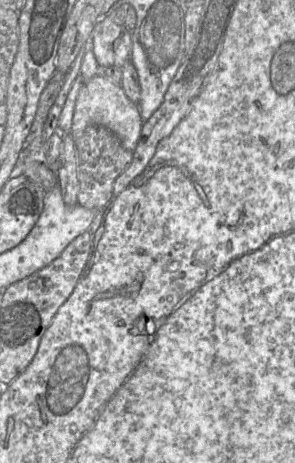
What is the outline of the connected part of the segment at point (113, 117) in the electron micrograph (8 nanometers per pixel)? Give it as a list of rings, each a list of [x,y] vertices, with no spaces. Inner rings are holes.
[[[102,73],[84,82],[75,105],[70,134],[73,139],[81,136],[89,125],[103,125],[110,129],[121,141],[122,145],[133,152],[140,139],[143,120],[140,116],[138,104],[132,102],[125,95],[121,85],[113,84]]]

